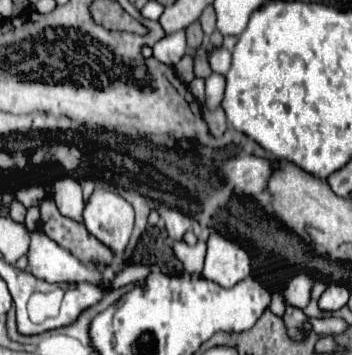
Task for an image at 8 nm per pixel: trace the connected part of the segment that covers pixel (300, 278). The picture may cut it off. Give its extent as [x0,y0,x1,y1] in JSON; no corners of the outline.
[284,270,312,308]

